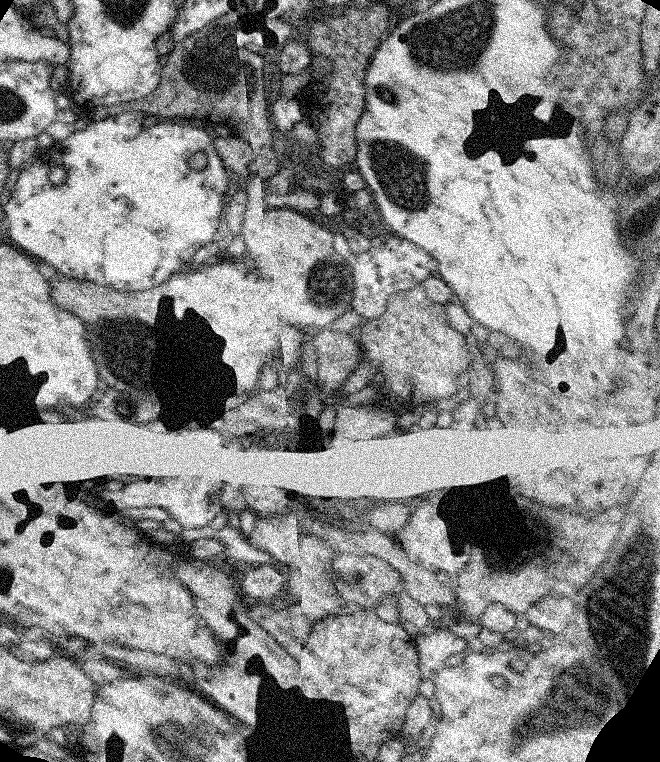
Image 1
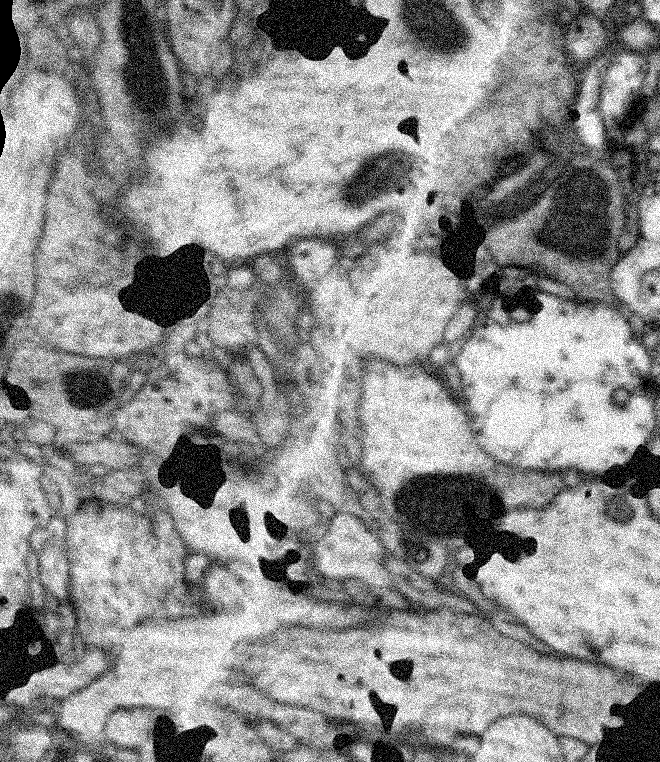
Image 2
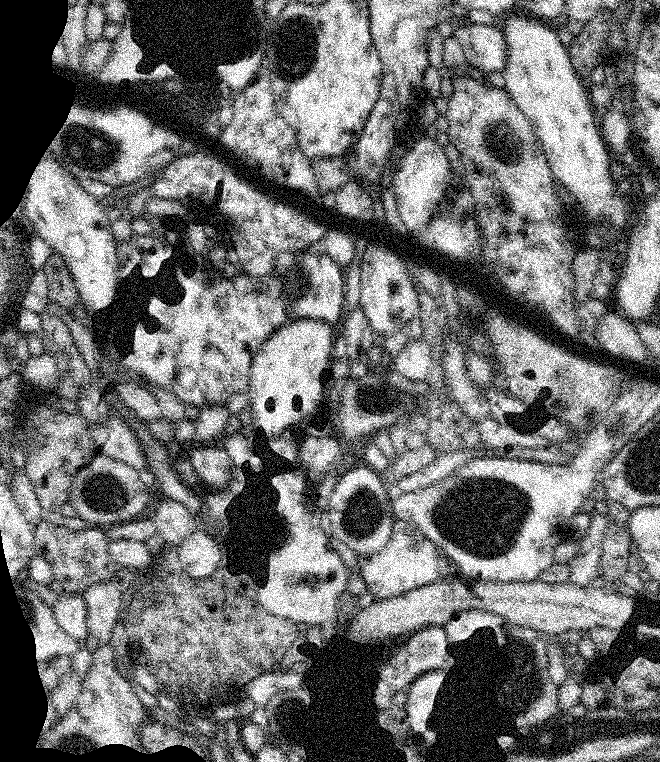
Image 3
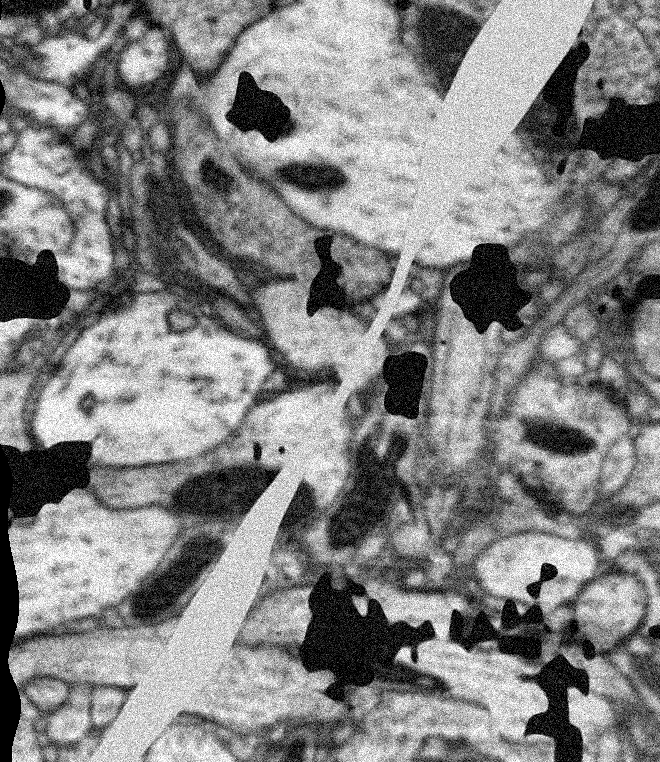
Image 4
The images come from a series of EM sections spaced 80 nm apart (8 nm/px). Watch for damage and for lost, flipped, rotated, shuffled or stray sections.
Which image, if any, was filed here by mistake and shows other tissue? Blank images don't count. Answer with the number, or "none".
3

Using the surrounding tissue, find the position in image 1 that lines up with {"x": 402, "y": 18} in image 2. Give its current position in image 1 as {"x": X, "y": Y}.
{"x": 479, "y": 43}

